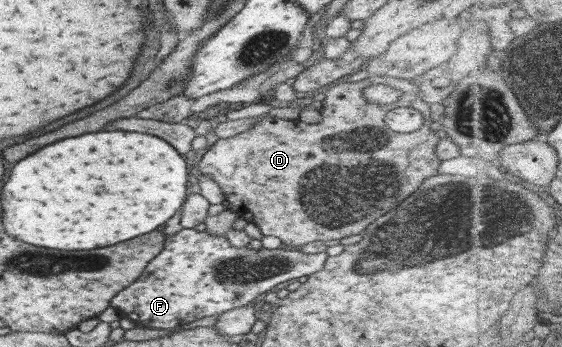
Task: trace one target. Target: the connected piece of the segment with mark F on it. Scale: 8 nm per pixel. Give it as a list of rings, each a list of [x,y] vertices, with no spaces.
[[[180,229],[173,235],[165,235],[163,248],[159,254],[148,262],[126,289],[114,295],[109,305],[115,309],[119,318],[133,320],[138,326],[148,329],[172,329],[175,326],[190,323],[195,320],[220,315],[228,310],[242,307],[262,293],[268,293],[277,284],[302,276],[310,277],[324,267],[327,260],[325,252],[319,254],[303,254],[298,248],[275,250],[252,250],[248,246],[235,248],[228,244],[225,236],[208,234],[206,230],[199,232],[195,229]]]

